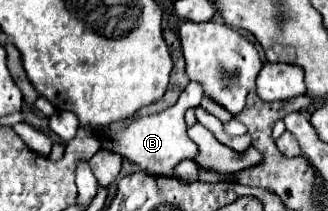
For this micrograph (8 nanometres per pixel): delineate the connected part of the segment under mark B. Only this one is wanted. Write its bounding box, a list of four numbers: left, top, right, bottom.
[102,83,204,175]

